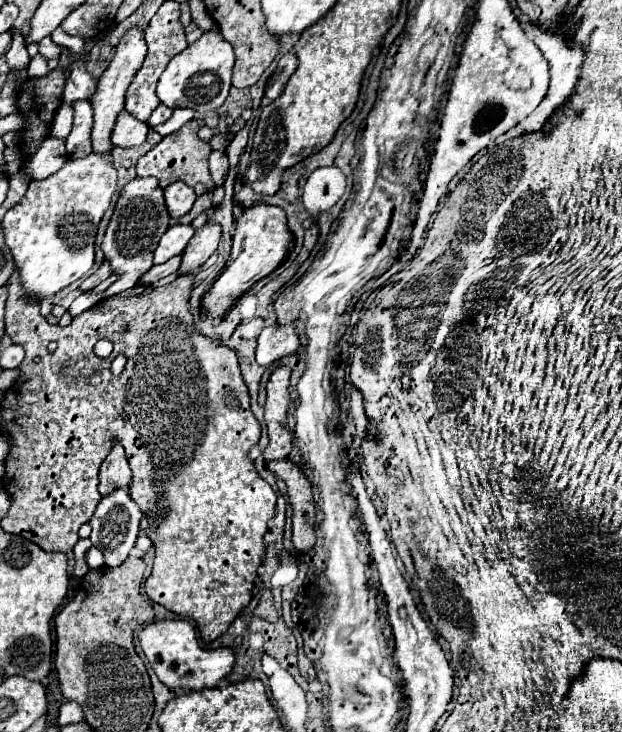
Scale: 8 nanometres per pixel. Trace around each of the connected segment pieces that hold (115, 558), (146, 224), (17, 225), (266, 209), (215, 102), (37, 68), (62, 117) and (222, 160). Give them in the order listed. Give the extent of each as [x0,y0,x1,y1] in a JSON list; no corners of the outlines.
[[90,490,140,568],[102,178,170,298],[2,152,118,300],[202,204,290,318],[156,26,234,112],[28,54,48,78],[50,102,74,138],[210,150,228,186]]

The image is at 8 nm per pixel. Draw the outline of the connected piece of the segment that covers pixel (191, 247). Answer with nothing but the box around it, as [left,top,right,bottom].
[180,222,220,274]

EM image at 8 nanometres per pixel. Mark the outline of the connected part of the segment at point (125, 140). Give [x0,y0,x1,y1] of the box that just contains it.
[112,110,150,148]

